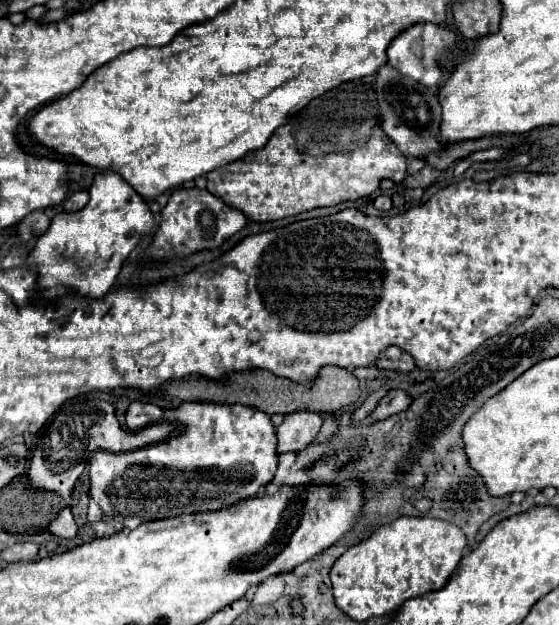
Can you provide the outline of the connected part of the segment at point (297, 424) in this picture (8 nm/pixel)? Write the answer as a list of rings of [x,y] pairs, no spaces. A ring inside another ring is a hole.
[[[298,411],[284,415],[282,425],[276,429],[278,437],[278,453],[286,451],[302,451],[312,441],[322,427],[322,415],[310,411]]]

